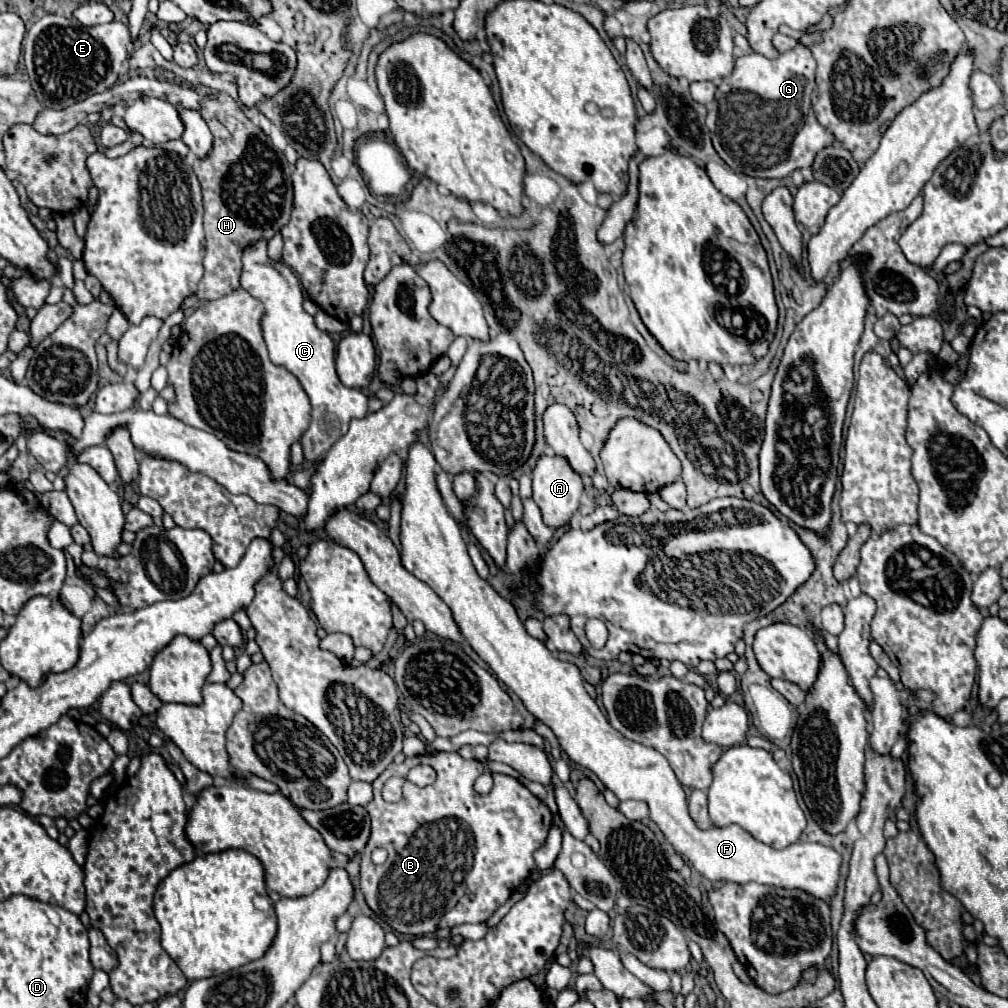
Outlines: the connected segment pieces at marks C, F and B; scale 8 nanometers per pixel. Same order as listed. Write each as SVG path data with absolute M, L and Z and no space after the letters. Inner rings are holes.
M258 240L254 246L246 248L242 264L242 288L250 292L254 298L258 298L266 308L266 314L262 318L262 330L270 352L270 360L276 366L282 366L288 372L292 372L310 398L312 422L300 442L304 446L306 460L320 460L330 450L330 446L338 438L342 438L342 434L346 434L346 428L352 418L364 418L368 414L368 398L364 392L356 388L346 388L338 380L334 368L332 338L326 332L318 330L314 318L302 308L304 296L300 280L286 264L272 262L268 258L264 240Z
M414 442L408 448L408 456L404 460L404 466L406 466L406 490L402 494L402 532L400 532L404 568L408 572L412 572L416 578L420 578L422 582L426 582L448 604L448 608L452 610L454 620L462 628L462 634L466 636L468 644L494 670L498 680L502 680L524 702L528 712L534 714L540 722L544 722L556 734L562 750L570 756L570 760L574 760L580 766L590 768L604 782L604 786L618 796L618 800L624 802L626 798L636 798L636 800L648 802L650 818L660 826L660 830L670 840L674 850L684 860L688 860L704 878L708 878L712 882L738 882L738 884L758 882L758 884L768 884L768 886L776 886L776 888L798 888L798 890L804 890L820 900L826 900L826 902L832 900L836 890L838 890L838 878L840 878L840 866L842 866L842 856L836 850L832 850L824 844L810 844L810 842L796 842L784 850L774 850L772 846L762 844L756 838L752 838L746 830L742 830L736 824L732 824L728 828L714 828L712 826L706 832L694 828L694 820L690 820L690 816L688 816L684 790L678 784L668 760L660 752L656 752L654 748L632 742L632 740L624 738L618 730L614 730L610 726L610 722L606 720L606 716L602 714L602 710L598 708L598 704L584 690L584 680L582 680L580 670L570 662L562 662L562 660L554 658L550 654L550 650L540 640L532 638L526 632L524 624L520 622L514 606L508 600L504 600L486 580L482 580L478 576L478 572L468 556L460 526L450 516L450 512L444 506L444 500L438 492L438 486L436 486L436 470L438 468L436 468L436 460L434 460L432 452L426 448L426 444Z
M436 752L406 758L402 764L390 764L372 782L374 800L366 806L372 818L372 834L362 854L360 890L372 912L394 932L404 936L422 936L434 934L438 928L450 928L464 922L486 922L536 868L532 856L546 842L552 826L552 812L524 784L506 774L492 774L492 790L486 796L478 796L474 790L474 780L480 774L484 774L482 762L464 760L458 752ZM418 764L430 764L438 774L436 782L420 788L406 780L402 800L396 804L386 802L380 796L384 782L392 776L406 776L408 770ZM374 848L384 848L388 852L388 860L380 866L370 860ZM470 894L476 898L470 900Z

